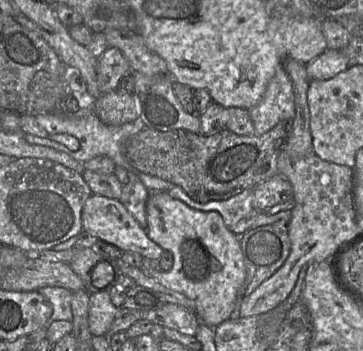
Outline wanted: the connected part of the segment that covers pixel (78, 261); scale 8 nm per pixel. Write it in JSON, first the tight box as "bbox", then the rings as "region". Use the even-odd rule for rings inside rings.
{"bbox":[69,248,116,293],"region":[[[93,248],[73,249],[75,254],[69,262],[73,272],[82,280],[84,289],[89,293],[98,293],[100,291],[109,291],[116,285],[116,275],[114,282],[109,283],[103,289],[92,285],[92,272],[95,266],[104,260],[111,260],[107,254],[99,254]]]}

